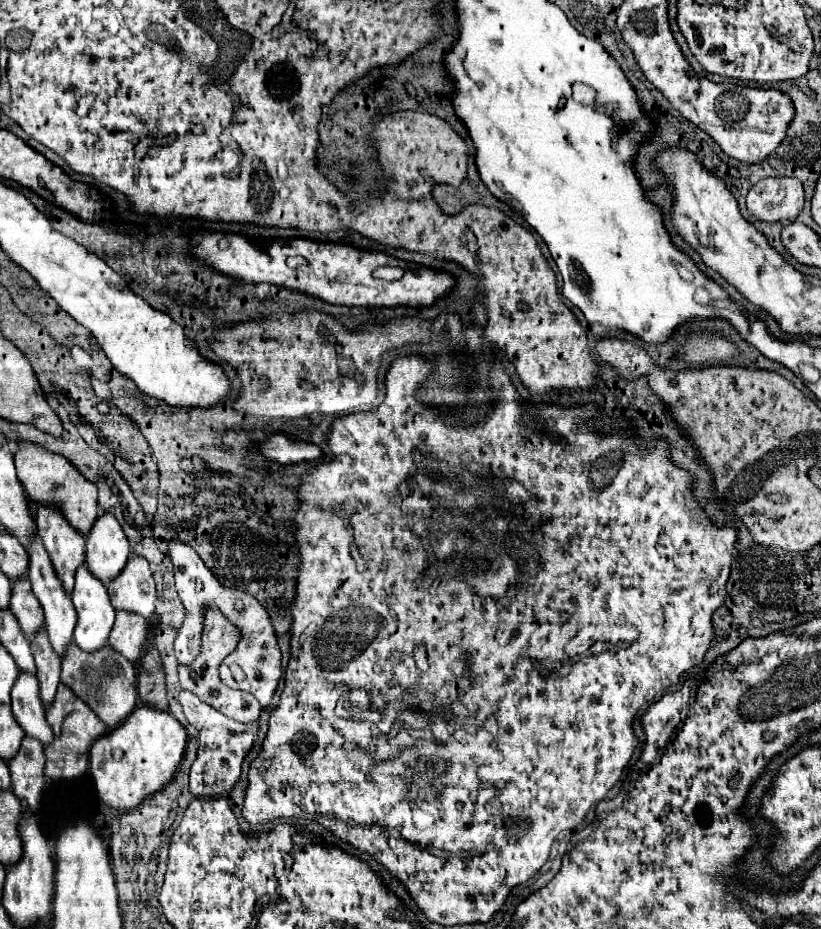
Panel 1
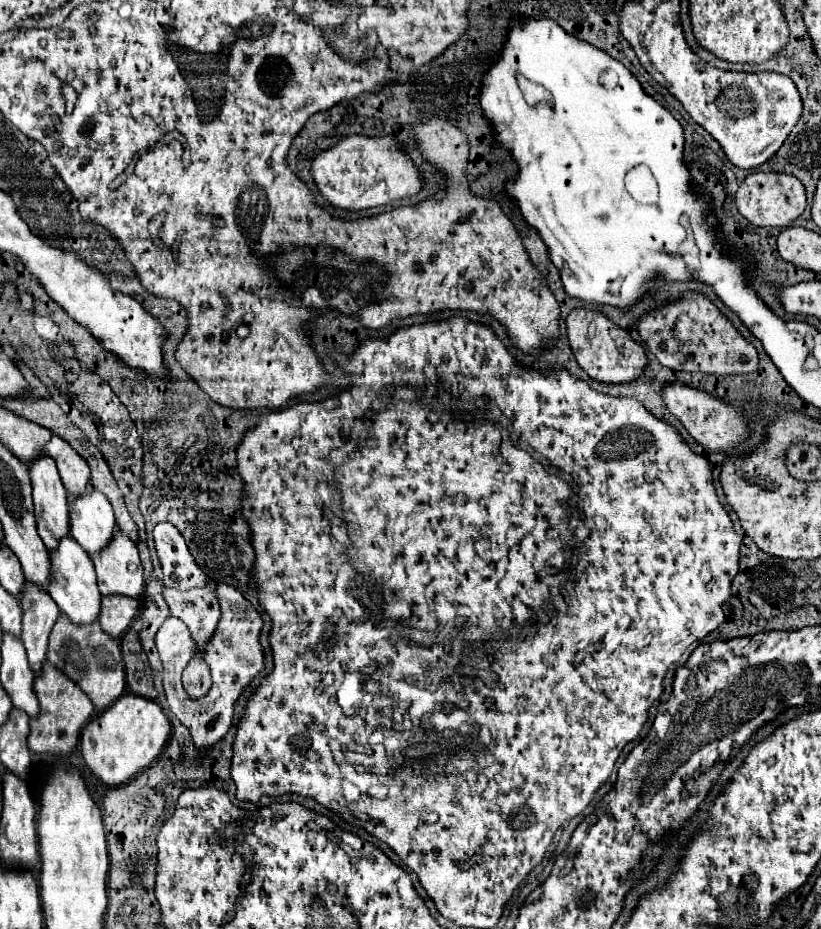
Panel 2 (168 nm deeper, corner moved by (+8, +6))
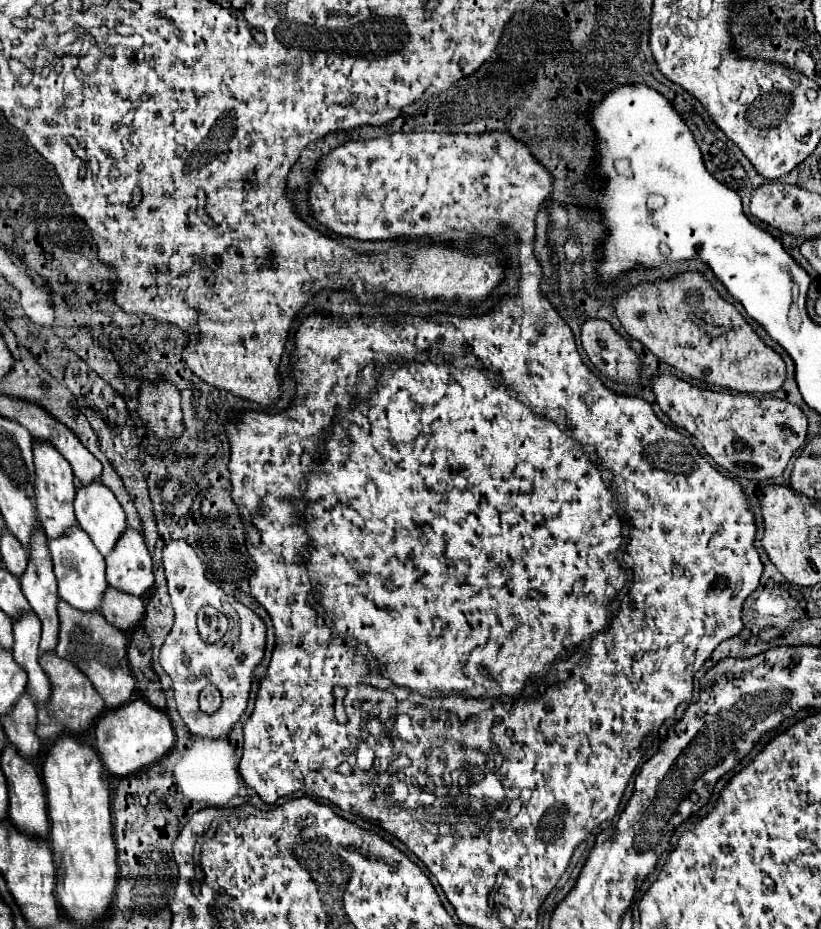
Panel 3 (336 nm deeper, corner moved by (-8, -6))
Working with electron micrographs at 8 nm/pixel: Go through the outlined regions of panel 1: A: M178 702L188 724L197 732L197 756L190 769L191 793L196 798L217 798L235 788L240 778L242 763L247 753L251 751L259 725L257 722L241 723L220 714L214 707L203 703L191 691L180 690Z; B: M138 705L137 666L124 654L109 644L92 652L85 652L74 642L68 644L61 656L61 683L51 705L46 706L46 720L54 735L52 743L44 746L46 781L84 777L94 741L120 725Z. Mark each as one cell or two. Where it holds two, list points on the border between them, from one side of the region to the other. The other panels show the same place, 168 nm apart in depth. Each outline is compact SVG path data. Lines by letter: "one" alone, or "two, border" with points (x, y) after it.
A: one
B: two, border (61, 682), (76, 694), (100, 718), (108, 729)

